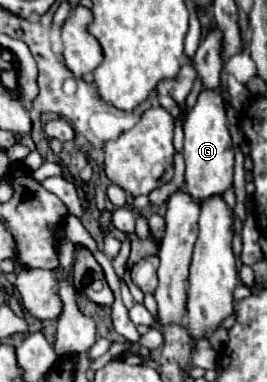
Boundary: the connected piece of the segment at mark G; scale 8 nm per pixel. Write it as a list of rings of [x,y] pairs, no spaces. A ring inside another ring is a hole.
[[[221,89],[213,93],[201,91],[197,105],[191,109],[185,121],[185,193],[195,201],[203,203],[209,197],[223,195],[233,187],[233,145],[231,135],[227,131],[227,115],[221,97]]]

